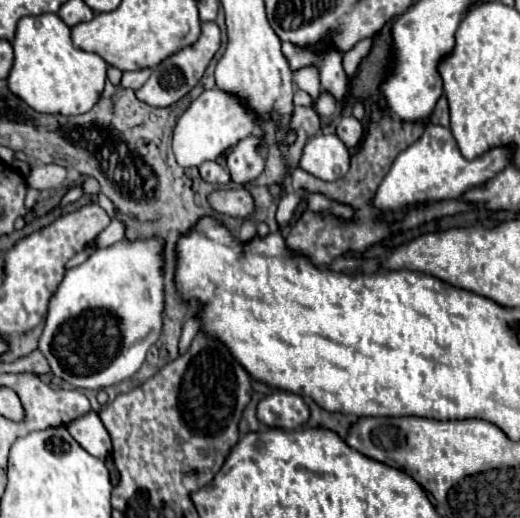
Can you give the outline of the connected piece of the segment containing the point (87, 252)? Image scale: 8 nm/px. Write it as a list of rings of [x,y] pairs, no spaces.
[[[90,245],[90,247],[86,247],[82,253],[74,255],[74,257],[72,257],[72,259],[66,263],[66,267],[68,267],[68,269],[72,269],[72,267],[78,267],[78,265],[80,265],[80,263],[84,263],[84,261],[86,261],[86,259],[88,259],[88,257],[90,257],[90,255],[96,251],[96,249],[98,249],[96,245]]]

